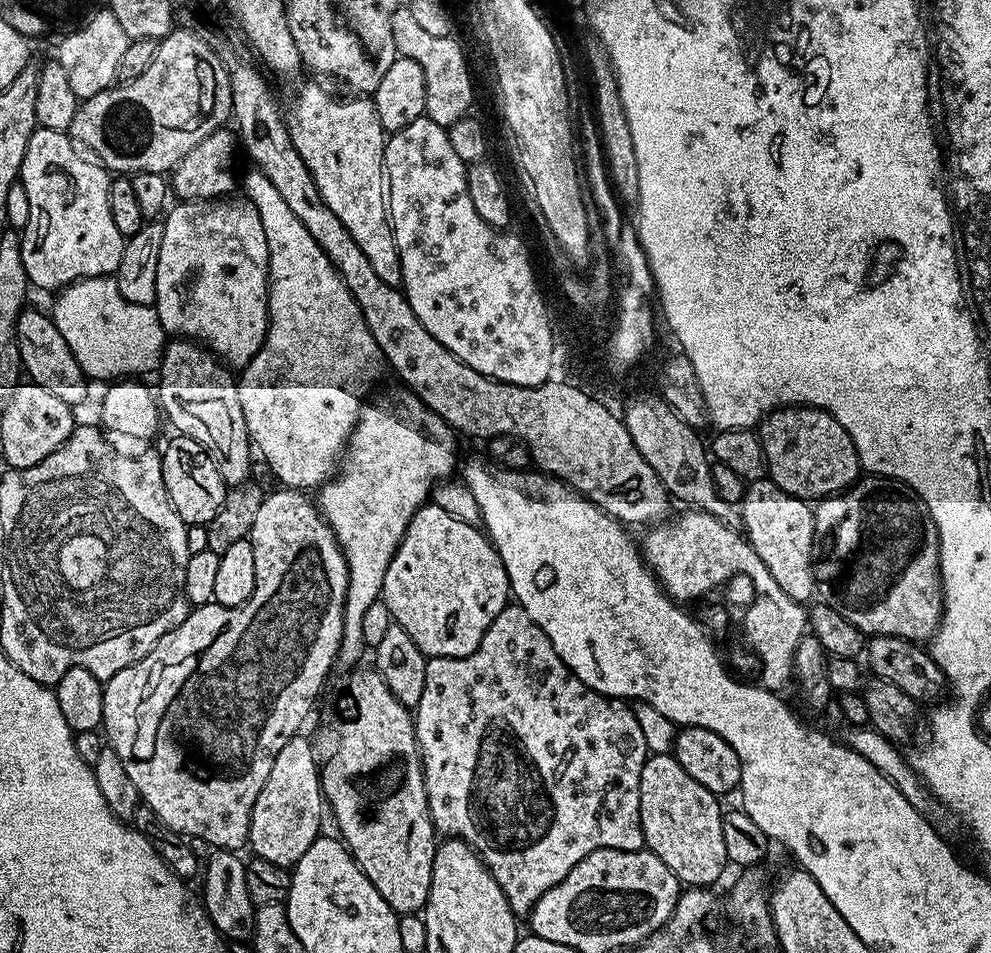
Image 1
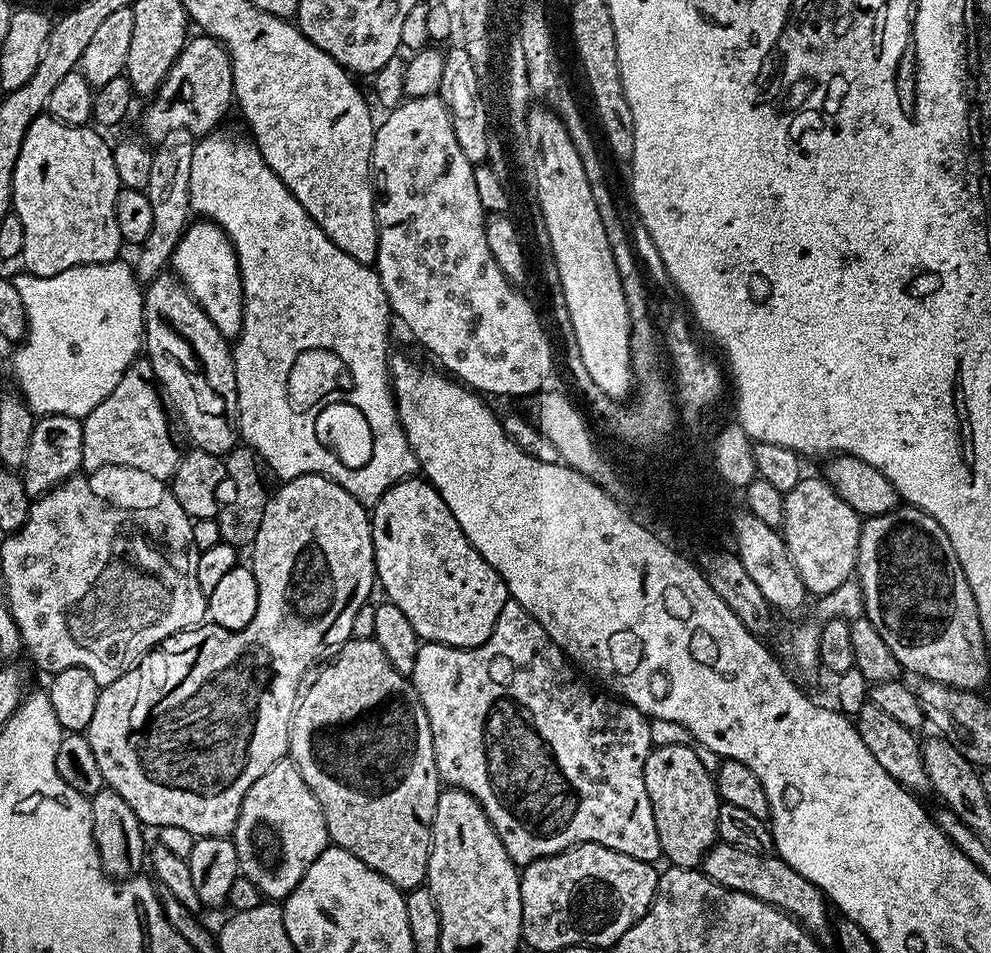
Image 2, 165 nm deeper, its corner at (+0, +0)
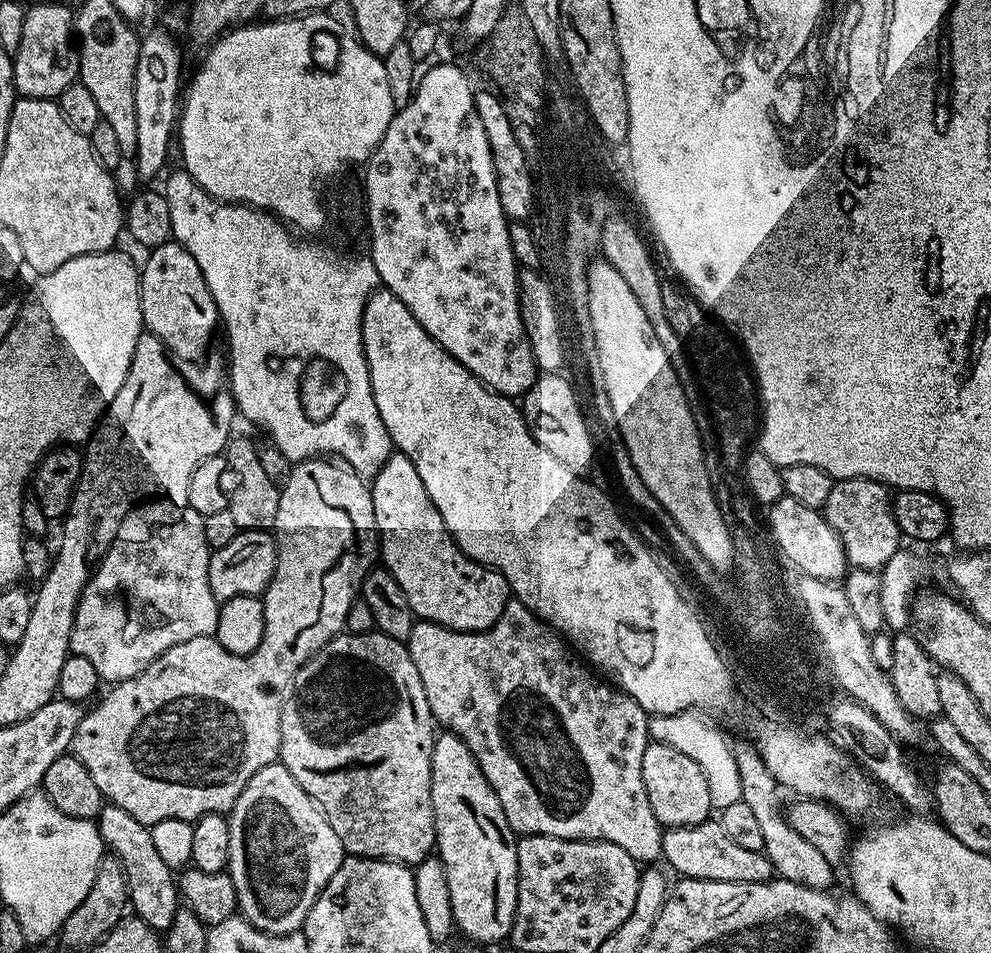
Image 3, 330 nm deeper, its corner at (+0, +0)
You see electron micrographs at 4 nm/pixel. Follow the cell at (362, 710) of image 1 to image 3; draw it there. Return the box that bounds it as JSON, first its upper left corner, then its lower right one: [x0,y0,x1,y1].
[279,630,436,866]

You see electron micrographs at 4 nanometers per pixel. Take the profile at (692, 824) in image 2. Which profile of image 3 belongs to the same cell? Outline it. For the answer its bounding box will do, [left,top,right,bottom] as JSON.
[642,743,713,829]

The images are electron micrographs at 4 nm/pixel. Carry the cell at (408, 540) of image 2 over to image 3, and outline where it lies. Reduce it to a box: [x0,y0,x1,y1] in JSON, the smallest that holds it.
[370,451,510,632]

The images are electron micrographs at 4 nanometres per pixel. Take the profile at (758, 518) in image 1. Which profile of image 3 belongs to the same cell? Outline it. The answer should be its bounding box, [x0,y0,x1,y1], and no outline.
[822,478,902,570]

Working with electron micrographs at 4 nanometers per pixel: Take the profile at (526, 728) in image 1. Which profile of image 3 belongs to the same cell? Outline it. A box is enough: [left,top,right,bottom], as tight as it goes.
[406,599,665,866]

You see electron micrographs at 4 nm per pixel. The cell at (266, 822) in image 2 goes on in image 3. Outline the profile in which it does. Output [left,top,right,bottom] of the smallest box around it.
[226,762,346,936]

